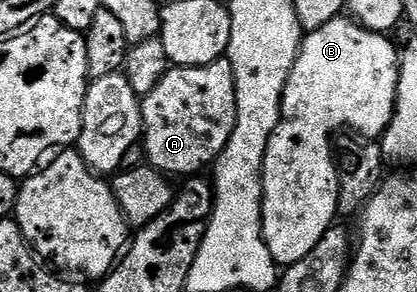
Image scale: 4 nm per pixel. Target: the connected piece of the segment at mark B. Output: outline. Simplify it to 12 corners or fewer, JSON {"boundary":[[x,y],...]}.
{"boundary":[[350,17],[303,38],[262,170],[275,263],[335,226],[330,134],[381,137],[400,51]]}

